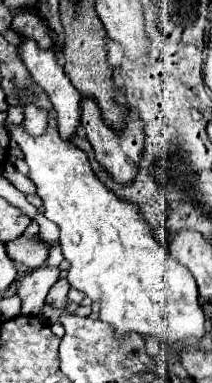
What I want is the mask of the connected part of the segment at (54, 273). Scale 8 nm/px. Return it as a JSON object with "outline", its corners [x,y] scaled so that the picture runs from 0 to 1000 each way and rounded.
{"outline":[[[184,697],[113,723],[75,749],[75,770],[104,781],[104,817],[113,822],[179,822],[208,802],[208,770],[226,749],[255,744],[283,723],[274,697]]]}

